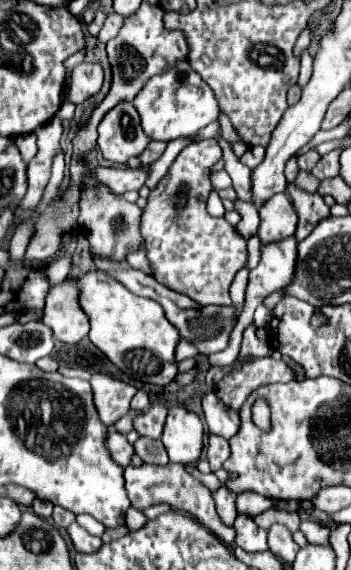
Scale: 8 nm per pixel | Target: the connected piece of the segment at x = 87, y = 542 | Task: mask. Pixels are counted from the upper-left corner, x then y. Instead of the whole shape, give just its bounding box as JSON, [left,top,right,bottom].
[68,522,102,554]

